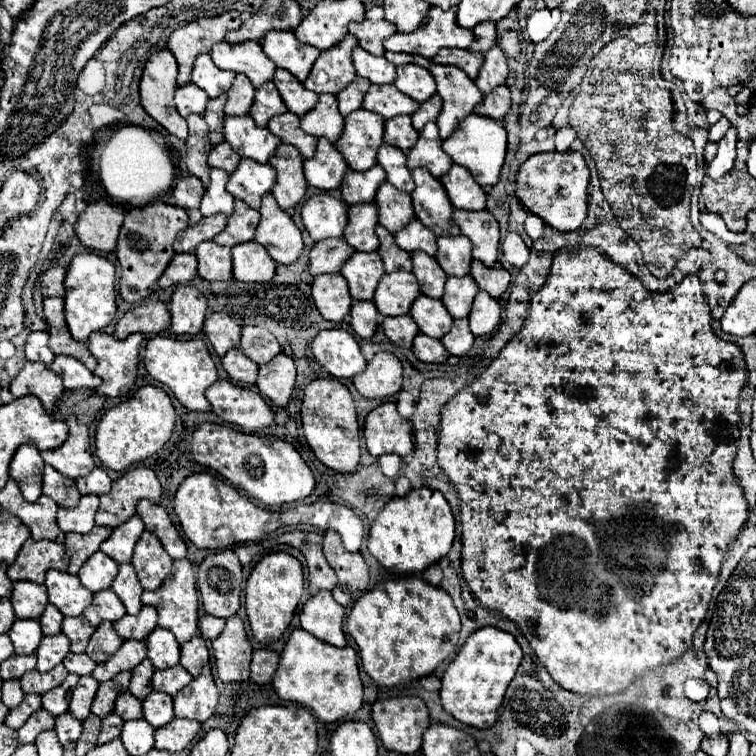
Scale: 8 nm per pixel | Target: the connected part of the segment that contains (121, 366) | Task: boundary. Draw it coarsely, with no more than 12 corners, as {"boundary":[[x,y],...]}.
{"boundary":[[91,333],[99,395],[121,397],[135,387],[141,333],[123,341]]}

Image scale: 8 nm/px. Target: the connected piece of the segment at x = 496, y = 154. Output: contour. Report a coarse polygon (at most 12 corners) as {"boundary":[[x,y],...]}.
{"boundary":[[471,113],[443,141],[453,163],[493,187],[505,161],[501,121]]}

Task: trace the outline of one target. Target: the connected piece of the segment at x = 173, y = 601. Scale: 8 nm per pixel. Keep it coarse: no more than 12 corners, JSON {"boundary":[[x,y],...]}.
{"boundary":[[187,559],[157,591],[143,591],[159,625],[179,643],[197,629],[197,585]]}

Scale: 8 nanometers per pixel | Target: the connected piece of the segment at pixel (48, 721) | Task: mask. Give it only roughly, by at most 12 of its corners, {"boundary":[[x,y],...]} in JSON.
{"boundary":[[35,711],[17,731],[19,743],[33,743],[41,731],[53,729],[55,717]]}

